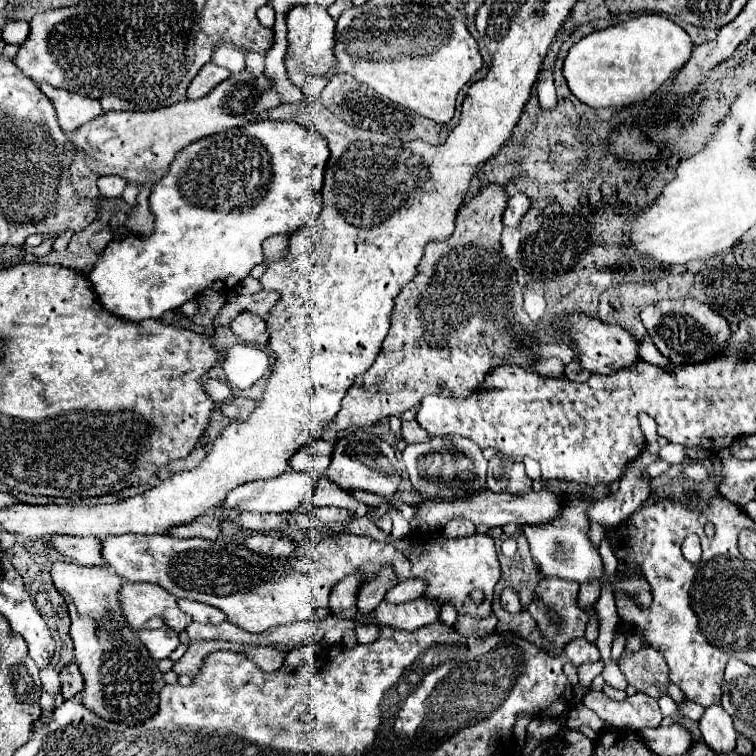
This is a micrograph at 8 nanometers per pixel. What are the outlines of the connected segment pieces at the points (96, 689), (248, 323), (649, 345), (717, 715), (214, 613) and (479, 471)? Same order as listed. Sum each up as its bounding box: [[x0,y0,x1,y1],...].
[[51,562,165,724],[231,312,269,346],[639,340,673,368],[699,706,737,754],[177,600,227,624],[401,436,487,496]]

